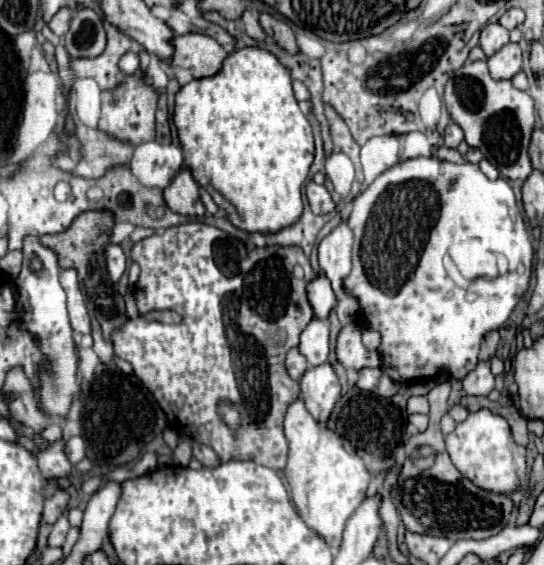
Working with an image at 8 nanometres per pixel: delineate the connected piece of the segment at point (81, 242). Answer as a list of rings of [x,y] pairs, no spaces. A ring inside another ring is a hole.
[[[88,210],[88,212],[80,214],[80,216],[76,216],[68,230],[64,230],[60,234],[52,234],[52,236],[42,236],[40,238],[46,246],[50,246],[52,250],[56,250],[60,254],[64,264],[68,262],[78,272],[80,290],[84,292],[84,296],[88,300],[90,316],[94,316],[100,322],[102,338],[108,344],[110,344],[112,330],[126,322],[122,296],[114,290],[114,284],[108,278],[106,258],[104,258],[104,248],[110,244],[110,234],[112,234],[114,222],[116,222],[116,218],[114,218],[114,214],[110,210]]]

